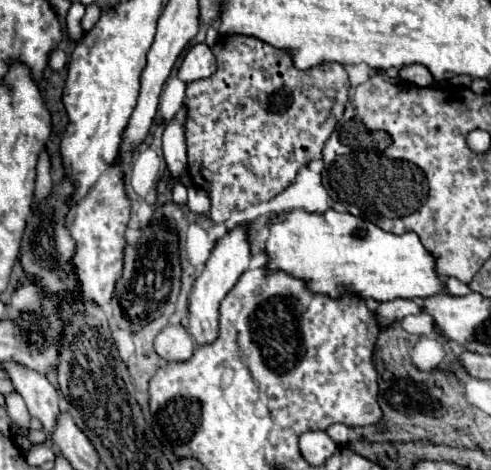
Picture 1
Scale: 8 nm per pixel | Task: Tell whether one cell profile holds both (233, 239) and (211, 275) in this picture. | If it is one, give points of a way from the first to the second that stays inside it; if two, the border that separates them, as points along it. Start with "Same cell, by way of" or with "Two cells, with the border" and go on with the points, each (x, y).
Same cell, by way of (222, 256)

